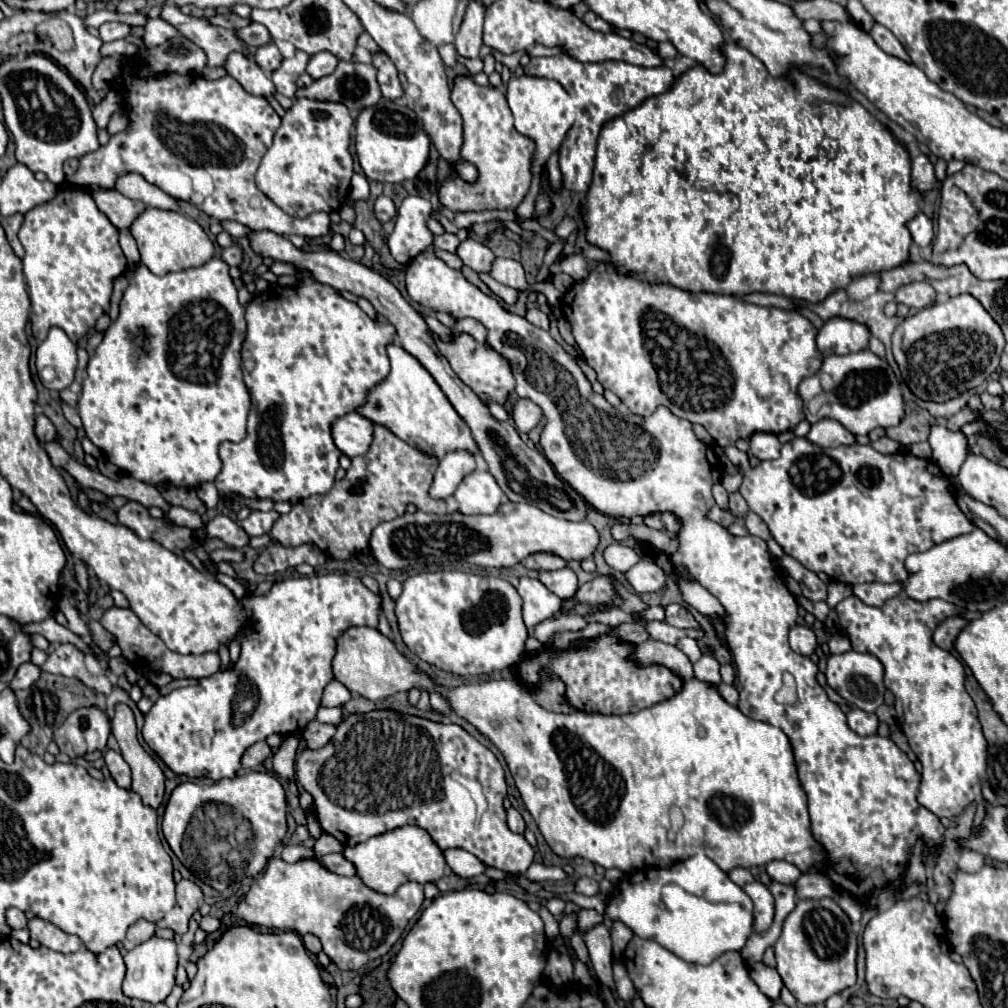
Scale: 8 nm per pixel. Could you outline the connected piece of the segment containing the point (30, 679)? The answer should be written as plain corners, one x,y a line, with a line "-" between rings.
31,662
21,664
19,670
17,670
17,674
13,676
13,680
9,682
9,688
11,688
11,690
23,690
23,688
29,688
29,686
39,678
39,674
41,674
39,666
35,666
35,664
31,664

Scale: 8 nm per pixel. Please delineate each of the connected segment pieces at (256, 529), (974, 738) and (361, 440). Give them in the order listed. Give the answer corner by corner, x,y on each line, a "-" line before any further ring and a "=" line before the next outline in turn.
275,510
269,512
251,512
249,518
245,518
243,522
239,522
239,526
249,534
249,536
261,536
267,534
271,530
271,526
275,524
275,520
279,518
279,514
=
901,592
899,596
887,600
881,608
867,606
857,596
849,596
835,606
835,612
839,616
841,632
851,640
851,648
875,654
885,666
885,686
895,696
899,726
923,764
921,788
917,796
919,804
941,818
959,816
971,802
981,796
981,784
987,780
987,740
977,720
977,708
965,690
963,664
951,652
935,646
933,632
945,618
963,614
963,608
945,600
917,602
=
351,412
335,420
331,434
337,448
349,458
355,458
355,456
363,456
369,450
373,442
373,426
375,424
369,418

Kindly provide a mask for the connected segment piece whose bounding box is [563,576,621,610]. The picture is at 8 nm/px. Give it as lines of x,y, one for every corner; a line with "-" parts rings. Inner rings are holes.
599,576
579,588
575,594
575,600
565,600
563,608
571,608
573,602
589,602
589,604
619,604
621,600
615,598
613,592
613,578
611,576

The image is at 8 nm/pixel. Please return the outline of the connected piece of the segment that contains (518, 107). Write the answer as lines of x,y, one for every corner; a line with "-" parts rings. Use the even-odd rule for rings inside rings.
513,76
507,82
507,102
509,108
513,112
515,118
515,128
529,136
531,140
535,140
537,148
535,148
535,158
533,158
533,180
531,188
522,203
516,208
516,222
521,224
522,221
533,217
535,200
539,192
540,178
543,174
543,167
547,158
559,150
563,136
567,134
567,130
571,128
573,120
575,120
575,112
573,106
569,104
569,96
567,92
563,92
563,86
555,80
547,80
547,78
535,78
535,76

